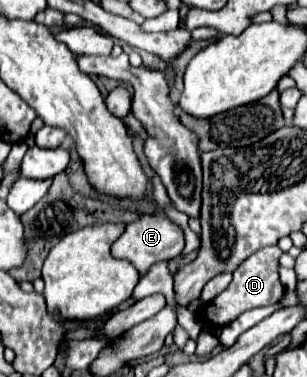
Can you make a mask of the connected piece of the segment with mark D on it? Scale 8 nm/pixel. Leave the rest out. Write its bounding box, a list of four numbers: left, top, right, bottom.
[196,246,284,328]

